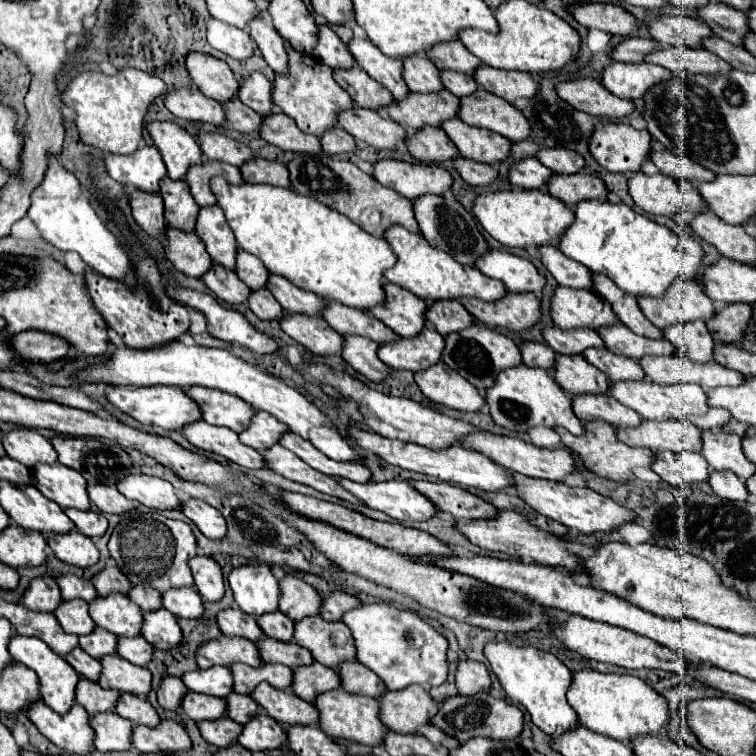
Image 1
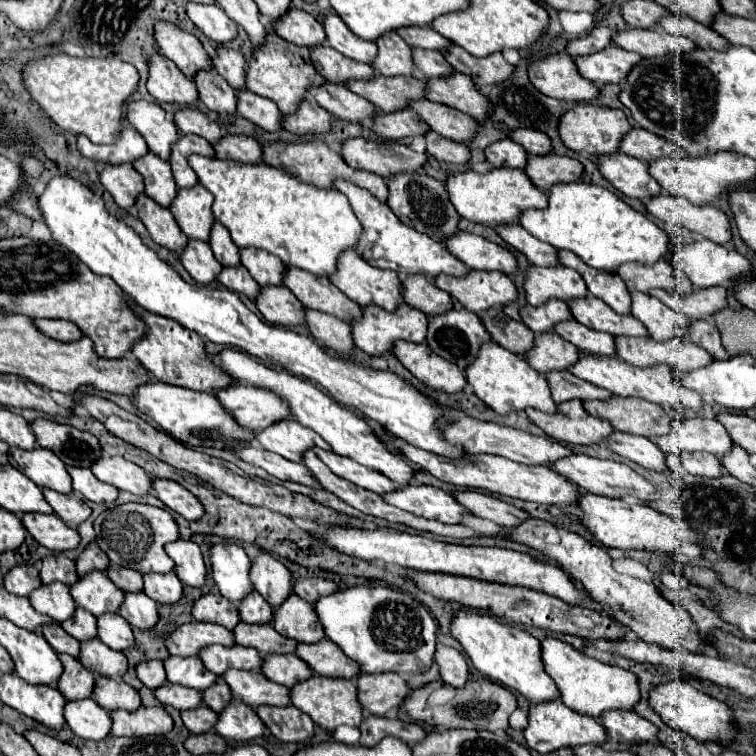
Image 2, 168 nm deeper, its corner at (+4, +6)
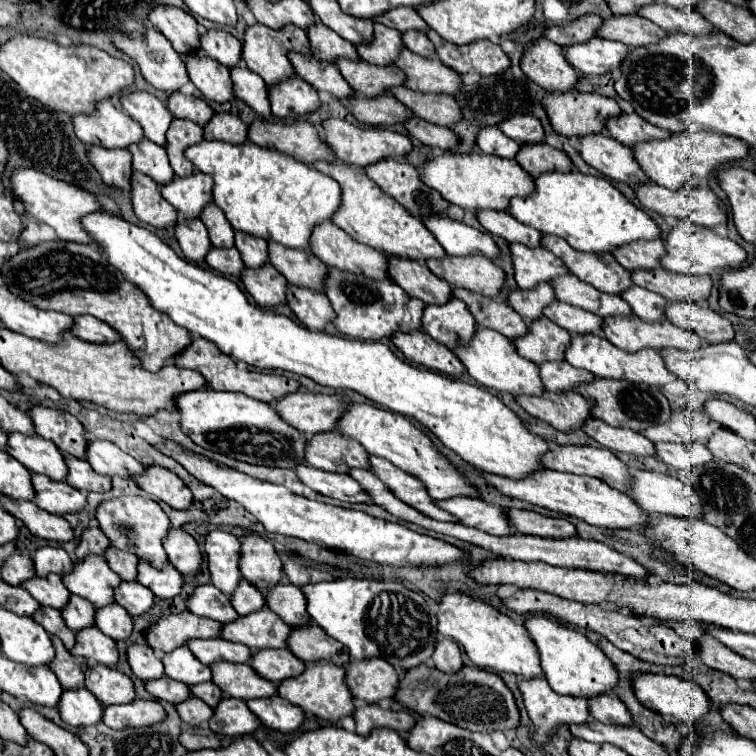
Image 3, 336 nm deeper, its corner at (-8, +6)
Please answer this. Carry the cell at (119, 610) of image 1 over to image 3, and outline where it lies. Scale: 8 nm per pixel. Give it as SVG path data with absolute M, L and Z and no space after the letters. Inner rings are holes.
M96 554L78 560L74 564L74 570L70 574L64 574L62 580L72 594L90 600L96 608L114 602L112 596L116 584L122 582L120 576L116 576L116 572L110 570L104 556L96 556Z

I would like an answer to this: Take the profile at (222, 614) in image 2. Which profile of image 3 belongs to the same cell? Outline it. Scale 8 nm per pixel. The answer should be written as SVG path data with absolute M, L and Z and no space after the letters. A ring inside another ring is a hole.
M212 584L198 586L194 590L194 594L188 598L188 610L198 616L204 616L204 618L220 620L222 624L228 624L228 622L240 618L238 612L232 608L230 596L220 592Z

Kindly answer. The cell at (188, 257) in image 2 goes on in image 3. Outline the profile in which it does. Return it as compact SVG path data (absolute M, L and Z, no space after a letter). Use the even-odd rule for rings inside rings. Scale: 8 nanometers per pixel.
M182 220L176 226L176 238L184 252L184 256L194 264L204 264L206 254L212 250L212 242L208 240L208 230L202 220Z

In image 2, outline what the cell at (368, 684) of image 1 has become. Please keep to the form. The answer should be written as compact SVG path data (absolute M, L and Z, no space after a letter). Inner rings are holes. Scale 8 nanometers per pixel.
M324 638L316 644L304 644L300 642L296 648L296 656L304 660L312 672L320 676L334 676L334 678L356 678L360 674L358 664L354 660L348 660L344 652L332 640Z

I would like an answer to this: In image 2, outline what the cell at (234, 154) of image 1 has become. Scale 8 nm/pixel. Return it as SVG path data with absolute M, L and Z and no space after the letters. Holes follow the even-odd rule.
M186 106L174 112L174 124L182 134L198 134L208 142L216 142L222 138L222 130L216 122L212 122L206 114L202 114L194 106Z

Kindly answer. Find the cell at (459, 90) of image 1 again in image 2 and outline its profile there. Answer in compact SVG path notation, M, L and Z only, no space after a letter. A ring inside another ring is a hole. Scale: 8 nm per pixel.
M412 48L412 58L416 64L416 70L426 78L440 78L440 76L448 76L450 72L454 72L452 66L444 60L444 56L436 50Z

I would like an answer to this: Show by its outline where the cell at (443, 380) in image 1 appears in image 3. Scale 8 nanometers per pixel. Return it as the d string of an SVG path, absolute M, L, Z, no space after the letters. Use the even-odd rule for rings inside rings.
M396 332L392 336L392 342L410 362L424 366L426 370L434 370L452 378L460 378L466 372L464 364L444 344L438 344L426 332Z

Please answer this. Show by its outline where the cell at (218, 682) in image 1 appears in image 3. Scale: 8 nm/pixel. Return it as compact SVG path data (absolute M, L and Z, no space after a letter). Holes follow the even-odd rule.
M186 646L176 648L174 652L162 654L162 662L168 678L184 682L188 686L212 680L212 670L200 664L200 660L196 660L196 656L192 656L192 652Z

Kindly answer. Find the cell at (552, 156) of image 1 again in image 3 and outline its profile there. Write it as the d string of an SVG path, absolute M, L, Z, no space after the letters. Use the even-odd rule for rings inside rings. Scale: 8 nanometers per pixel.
M514 116L500 124L500 130L520 144L544 142L544 128L536 116Z

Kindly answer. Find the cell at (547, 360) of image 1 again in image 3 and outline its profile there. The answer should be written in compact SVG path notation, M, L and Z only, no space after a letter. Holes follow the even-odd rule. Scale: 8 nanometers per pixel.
M454 288L454 298L460 298L468 304L476 322L482 328L496 330L504 334L508 340L516 340L528 332L528 324L524 318L514 312L506 302L496 302L492 298L468 292L464 288Z

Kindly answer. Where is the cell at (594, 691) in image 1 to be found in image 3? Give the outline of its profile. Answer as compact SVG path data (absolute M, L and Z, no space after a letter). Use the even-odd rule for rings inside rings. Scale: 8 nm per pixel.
M532 616L524 622L526 630L530 632L542 660L542 670L548 680L548 684L558 694L568 694L574 698L588 698L610 694L618 686L618 670L612 666L612 660L596 646L592 644L584 634L562 626L546 616Z

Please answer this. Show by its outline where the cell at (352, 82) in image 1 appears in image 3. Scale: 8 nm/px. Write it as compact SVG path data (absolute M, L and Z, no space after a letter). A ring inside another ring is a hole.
M316 24L314 28L308 30L308 40L310 40L310 50L312 56L322 60L322 62L336 62L338 58L346 60L360 60L356 46L352 46L348 40L342 40L334 30L326 28L324 24Z

